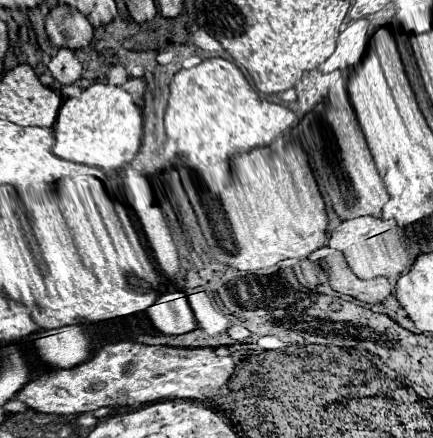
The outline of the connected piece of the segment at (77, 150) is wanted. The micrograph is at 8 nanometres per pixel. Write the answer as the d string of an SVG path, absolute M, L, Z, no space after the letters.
M94 83L76 99L66 99L54 123L56 145L52 153L60 159L114 171L130 163L140 151L142 141L142 111L122 87Z

